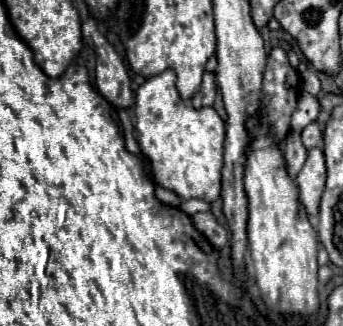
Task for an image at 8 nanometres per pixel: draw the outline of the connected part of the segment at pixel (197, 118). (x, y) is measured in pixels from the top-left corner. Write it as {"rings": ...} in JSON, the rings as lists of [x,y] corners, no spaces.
{"rings":[[[165,69],[163,73],[149,77],[135,93],[135,129],[139,131],[139,147],[149,157],[153,177],[157,185],[175,191],[181,199],[203,199],[215,201],[221,193],[221,167],[223,167],[223,139],[225,139],[225,123],[213,107],[195,109],[189,101],[181,99],[175,87],[175,71]]]}

